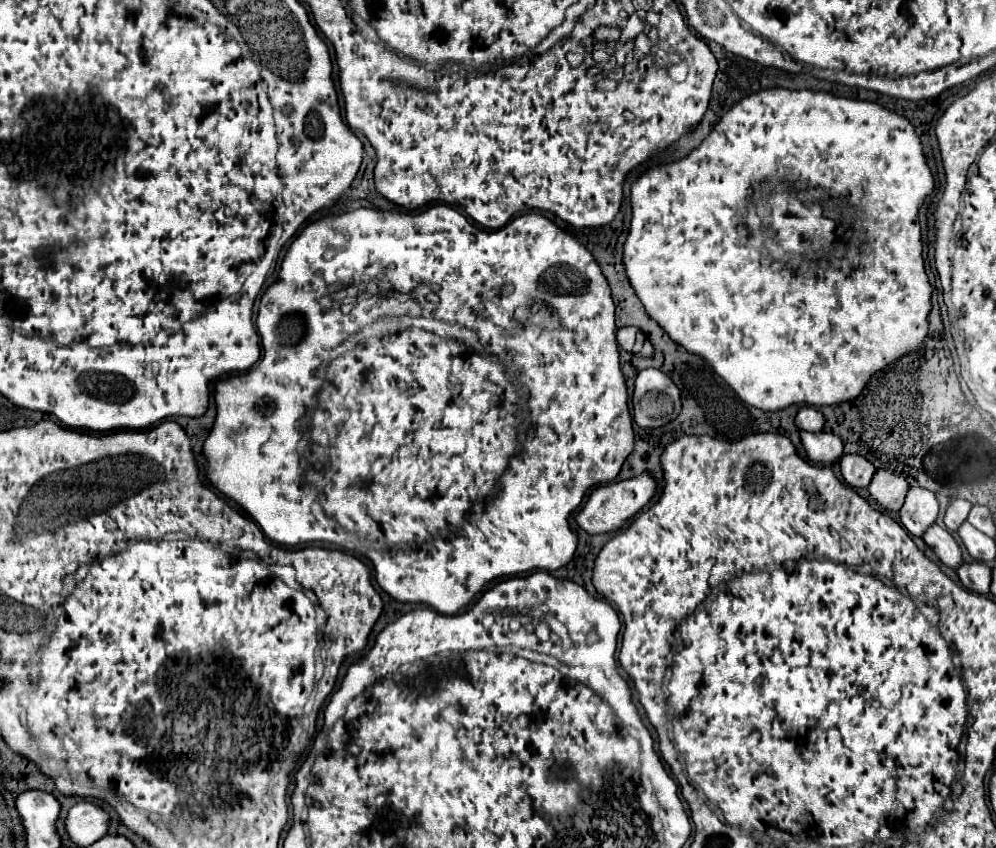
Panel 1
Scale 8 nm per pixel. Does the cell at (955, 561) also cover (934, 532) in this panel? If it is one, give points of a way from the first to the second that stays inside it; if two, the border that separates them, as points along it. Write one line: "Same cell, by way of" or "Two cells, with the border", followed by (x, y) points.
Same cell, by way of (944, 546)

